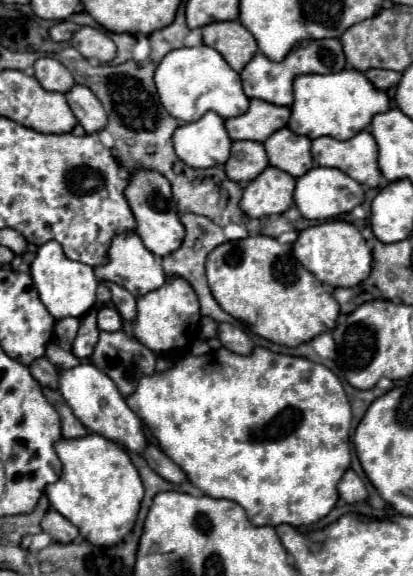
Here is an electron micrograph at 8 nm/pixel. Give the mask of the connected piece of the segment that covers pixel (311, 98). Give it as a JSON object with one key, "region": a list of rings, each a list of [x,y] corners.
{"region":[[[344,68],[334,74],[302,74],[294,80],[294,102],[288,128],[310,140],[330,136],[336,140],[348,140],[352,134],[364,130],[370,120],[390,108],[388,94],[374,88],[372,82],[358,70]]]}

